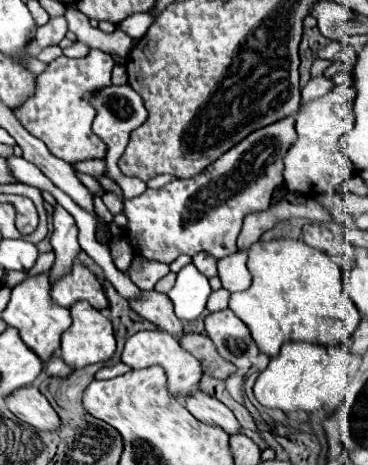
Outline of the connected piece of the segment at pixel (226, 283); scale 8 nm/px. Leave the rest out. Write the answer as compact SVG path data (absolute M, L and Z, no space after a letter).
M238 251L218 261L218 277L222 287L230 293L244 291L251 285L251 275L246 262L248 251Z

